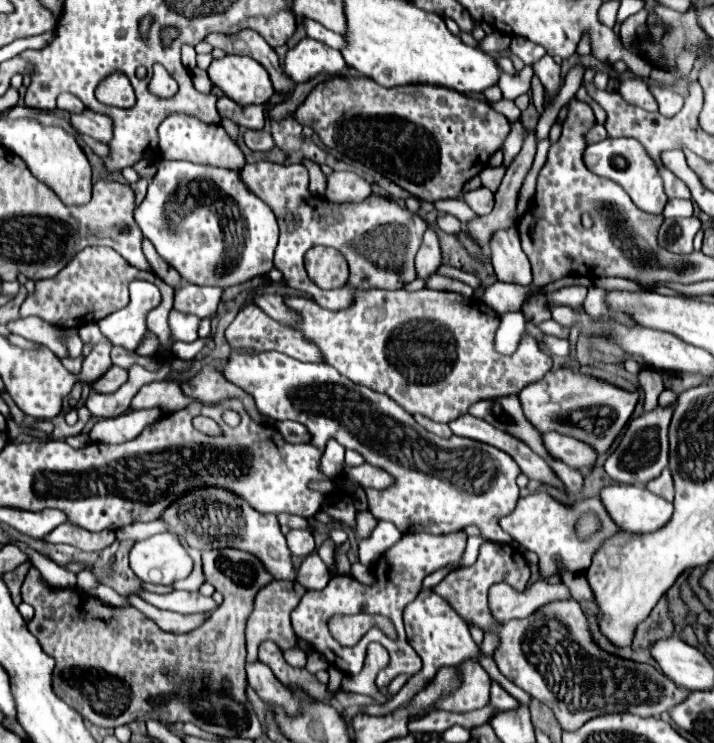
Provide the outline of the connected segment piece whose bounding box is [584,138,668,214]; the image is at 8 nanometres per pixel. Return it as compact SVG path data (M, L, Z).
M606 138L602 142L596 142L584 150L584 164L590 172L618 182L640 210L644 210L648 214L662 214L662 208L668 200L668 196L664 192L664 182L662 182L656 162L648 156L648 152L644 150L644 146L638 140Z

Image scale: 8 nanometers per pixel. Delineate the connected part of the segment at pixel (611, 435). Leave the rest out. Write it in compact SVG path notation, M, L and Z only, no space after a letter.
M572 368L548 372L542 380L528 384L518 398L522 402L526 418L540 432L560 432L566 436L574 436L594 446L598 454L610 448L614 438L620 434L624 424L632 416L634 406L638 402L636 392L624 392L612 384L582 376Z

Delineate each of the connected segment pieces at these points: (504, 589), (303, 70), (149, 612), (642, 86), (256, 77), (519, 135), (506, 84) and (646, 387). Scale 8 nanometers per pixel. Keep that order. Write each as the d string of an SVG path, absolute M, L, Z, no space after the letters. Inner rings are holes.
M538 580L524 592L516 592L508 584L494 584L490 588L490 610L498 620L528 618L544 604L556 600L570 600L572 594L564 582Z
M304 38L292 50L286 52L284 72L295 84L316 78L320 74L340 74L346 62L338 50L320 44L318 40Z
M130 596L130 604L136 606L140 612L144 612L144 616L154 620L162 630L174 632L174 634L194 630L194 628L198 628L206 620L204 614L176 614L176 612L158 610L158 608L146 604L144 600L140 600L138 596Z
M638 76L622 78L618 92L624 96L624 100L628 100L628 102L644 108L644 110L658 110L658 104L656 104L654 96L650 94L646 82Z
M224 56L212 60L210 80L240 106L266 104L274 94L268 72L250 56Z
M517 120L511 126L510 134L507 136L504 145L504 160L503 165L507 168L514 159L514 157L520 152L524 141L524 126L521 120Z
M527 65L518 76L510 76L506 72L502 72L500 76L500 90L502 90L502 96L506 100L516 100L520 94L526 94L530 90L531 78L534 75L532 65Z
M642 370L638 374L638 384L644 392L644 412L652 412L658 406L658 396L664 390L664 380L656 370Z

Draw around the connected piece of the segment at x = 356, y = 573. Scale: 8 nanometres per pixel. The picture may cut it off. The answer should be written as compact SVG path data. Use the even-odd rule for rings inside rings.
M356 562L356 564L352 564L352 576L354 576L354 578L358 578L358 580L362 580L362 584L372 586L374 576L368 572L368 568L366 568L366 566L360 566L358 562Z

